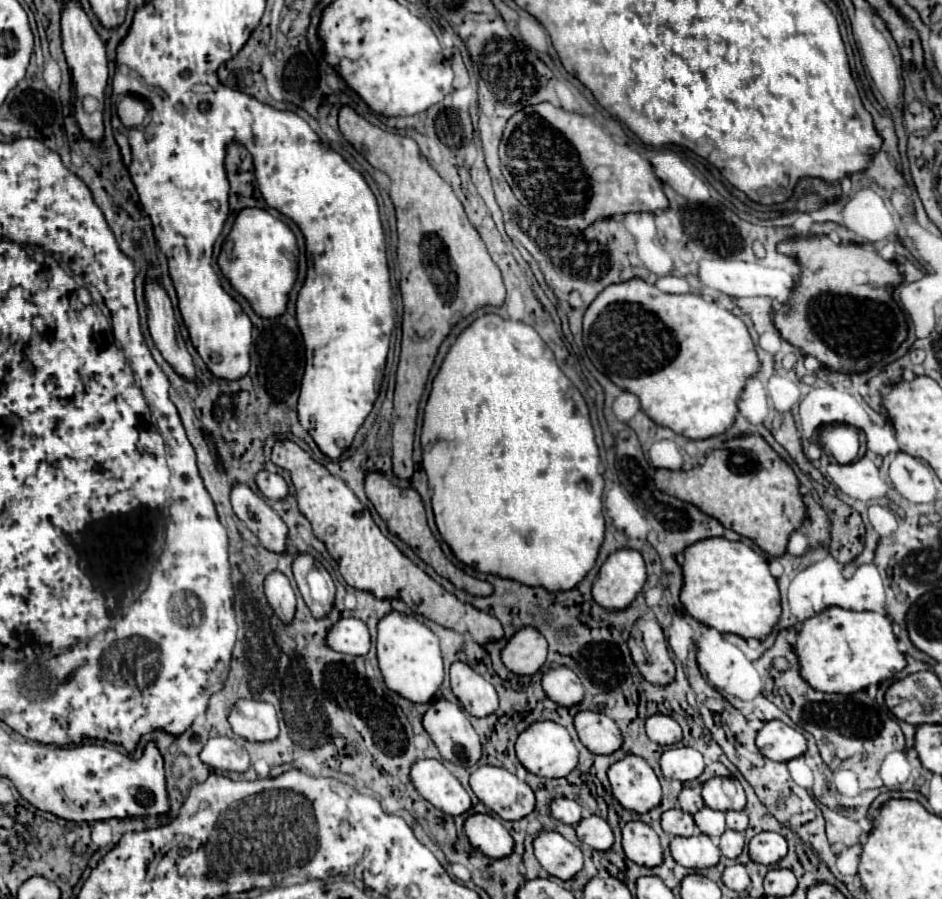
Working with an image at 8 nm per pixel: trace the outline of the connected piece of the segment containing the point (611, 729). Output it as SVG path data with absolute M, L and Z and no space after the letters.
M579 712L575 716L575 728L581 744L591 750L591 754L613 754L623 744L621 730L605 714Z

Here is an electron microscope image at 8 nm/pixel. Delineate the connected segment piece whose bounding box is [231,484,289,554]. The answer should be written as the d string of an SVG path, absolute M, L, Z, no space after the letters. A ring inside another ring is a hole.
M237 484L231 492L231 504L235 514L259 538L263 548L275 554L287 552L287 542L289 542L287 524L271 510L271 506L263 498L253 494L249 486Z

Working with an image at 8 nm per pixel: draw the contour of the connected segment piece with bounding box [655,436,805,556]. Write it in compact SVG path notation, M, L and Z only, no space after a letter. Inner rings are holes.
M761 436L731 438L721 448L711 450L707 460L691 470L655 470L655 486L665 494L699 506L723 526L751 538L771 556L785 554L789 534L805 520L805 504L791 466Z

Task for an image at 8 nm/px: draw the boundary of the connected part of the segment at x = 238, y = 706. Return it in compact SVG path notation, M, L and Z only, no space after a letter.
M237 700L229 714L233 732L249 742L269 742L279 736L275 708L267 702Z

